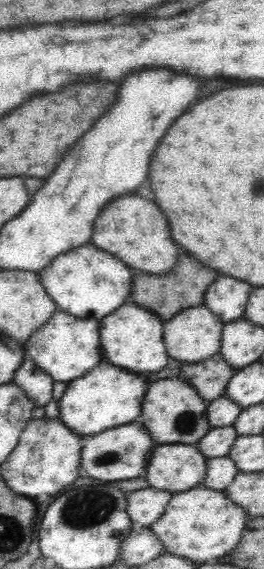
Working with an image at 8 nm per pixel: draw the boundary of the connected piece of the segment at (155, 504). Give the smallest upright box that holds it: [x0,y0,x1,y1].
[125,487,172,527]

